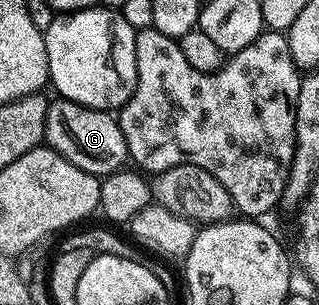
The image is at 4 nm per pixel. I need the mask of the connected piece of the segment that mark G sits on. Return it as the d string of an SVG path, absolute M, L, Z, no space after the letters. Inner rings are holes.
M54 99L47 104L44 141L49 148L64 155L64 159L99 179L119 172L128 161L126 140L118 126L117 116L104 109L89 109L80 103Z

